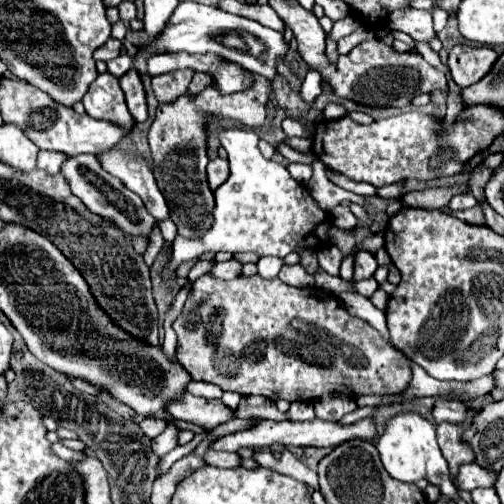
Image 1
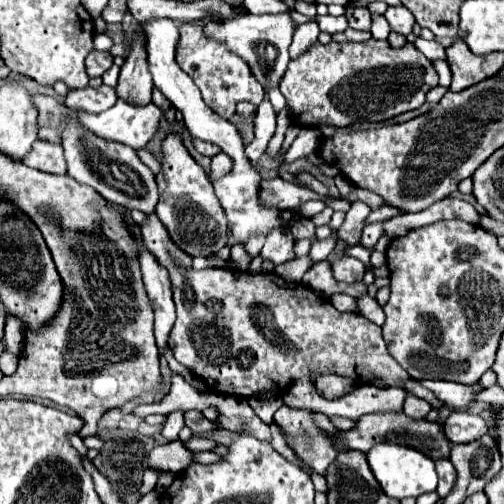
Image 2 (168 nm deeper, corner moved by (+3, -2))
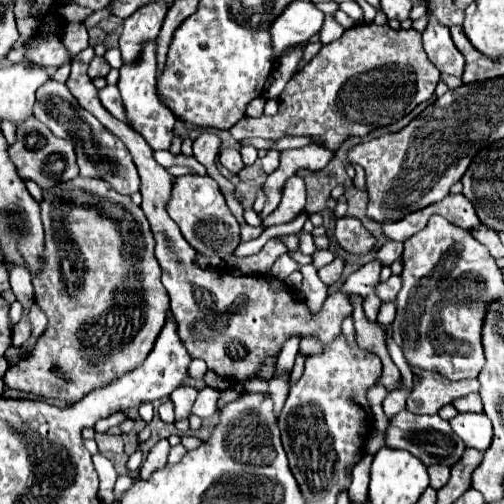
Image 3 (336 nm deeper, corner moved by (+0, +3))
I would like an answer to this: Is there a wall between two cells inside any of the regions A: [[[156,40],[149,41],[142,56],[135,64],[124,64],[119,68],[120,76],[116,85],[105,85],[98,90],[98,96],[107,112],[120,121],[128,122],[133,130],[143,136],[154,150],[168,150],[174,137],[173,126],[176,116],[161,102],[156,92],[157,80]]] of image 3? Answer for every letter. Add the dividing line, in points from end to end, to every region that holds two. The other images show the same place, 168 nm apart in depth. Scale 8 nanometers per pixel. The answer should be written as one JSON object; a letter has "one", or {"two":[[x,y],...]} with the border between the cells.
{"A":{"two":[[116,85],[122,103],[126,121]]}}

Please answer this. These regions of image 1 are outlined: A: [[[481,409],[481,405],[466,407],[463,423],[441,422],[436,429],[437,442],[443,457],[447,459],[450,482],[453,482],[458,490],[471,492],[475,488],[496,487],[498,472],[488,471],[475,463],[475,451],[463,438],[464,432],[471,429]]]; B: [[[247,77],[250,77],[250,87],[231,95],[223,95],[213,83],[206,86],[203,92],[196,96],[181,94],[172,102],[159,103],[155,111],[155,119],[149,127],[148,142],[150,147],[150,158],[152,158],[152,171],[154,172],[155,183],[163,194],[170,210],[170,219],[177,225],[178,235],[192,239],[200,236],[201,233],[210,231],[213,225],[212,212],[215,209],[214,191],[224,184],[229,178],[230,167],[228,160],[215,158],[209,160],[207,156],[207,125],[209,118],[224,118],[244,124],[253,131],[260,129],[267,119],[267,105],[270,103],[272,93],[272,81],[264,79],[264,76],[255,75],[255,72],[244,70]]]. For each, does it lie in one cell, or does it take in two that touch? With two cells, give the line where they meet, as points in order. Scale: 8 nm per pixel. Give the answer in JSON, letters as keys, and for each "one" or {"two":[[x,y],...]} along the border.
{"A":{"two":[[474,463],[465,463],[458,470],[455,476],[456,484]]},"B":{"two":[[210,160],[206,166],[205,174],[207,184],[213,191]]}}

